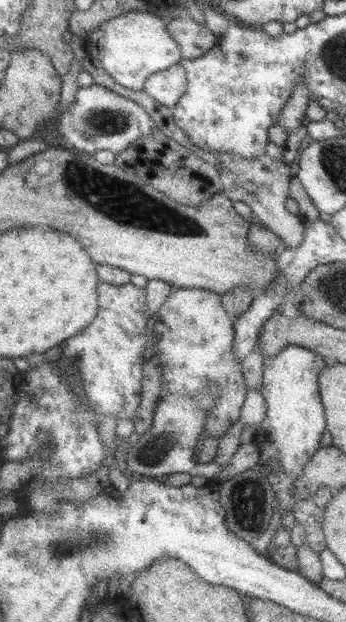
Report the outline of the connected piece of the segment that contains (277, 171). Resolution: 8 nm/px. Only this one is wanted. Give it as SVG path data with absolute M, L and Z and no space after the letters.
M230 152L209 153L222 162L223 169L219 170L219 178L224 196L231 202L239 201L247 205L259 219L259 224L279 237L282 248L297 247L304 235L303 222L301 218L296 218L285 209L285 200L288 197L289 182L292 176L289 173L289 167L283 163L283 158L271 158L263 154L259 158L247 160Z

